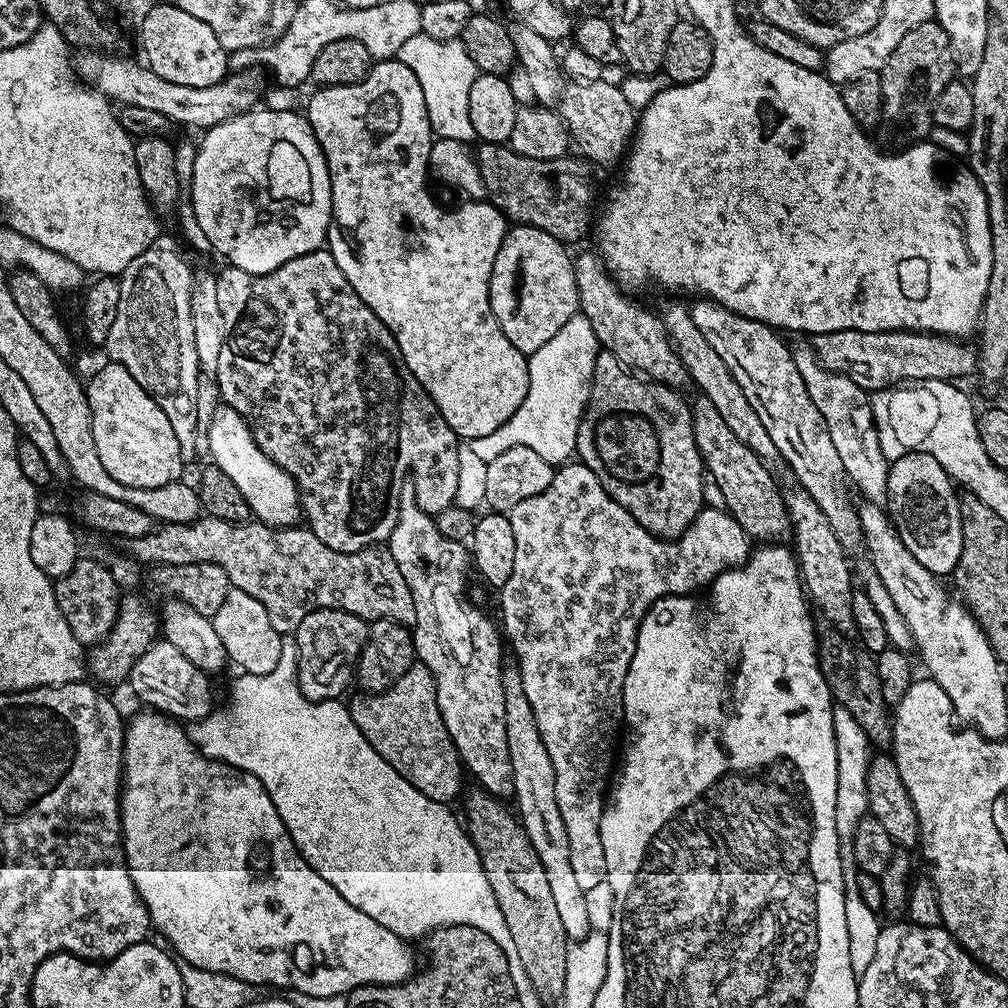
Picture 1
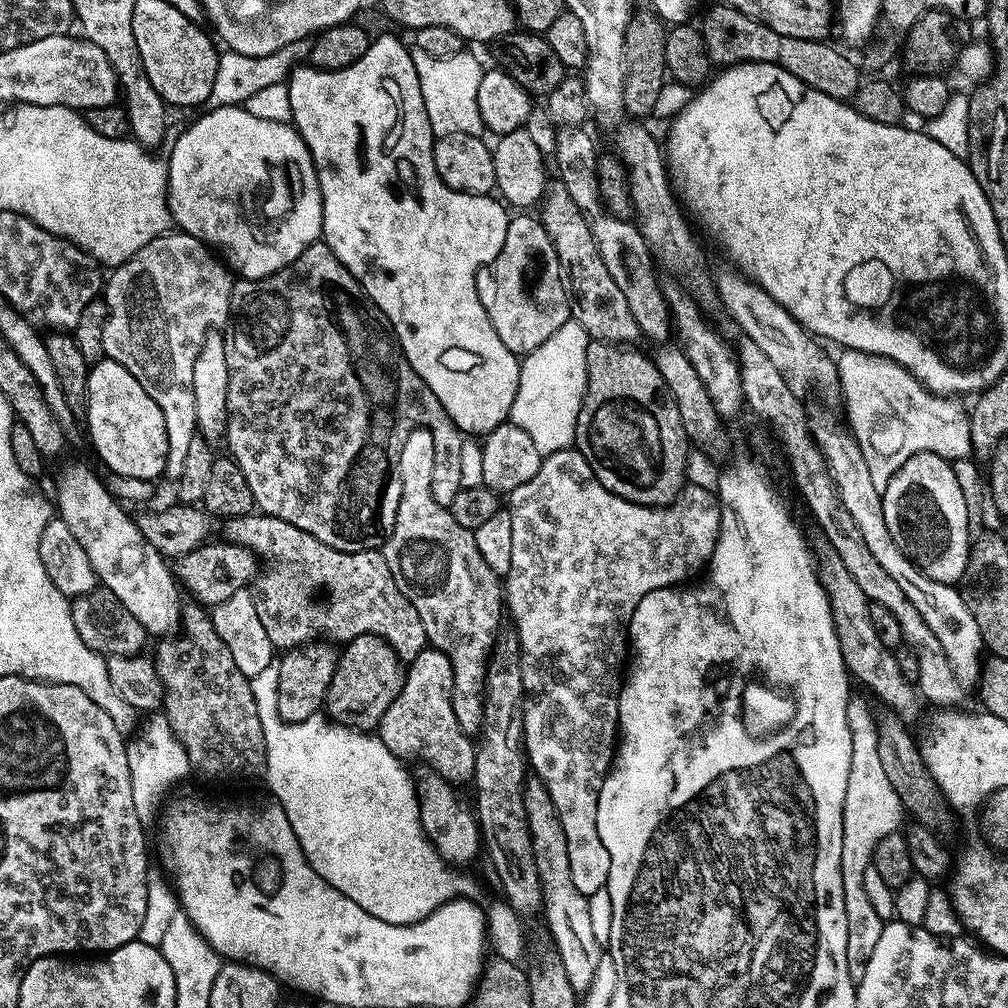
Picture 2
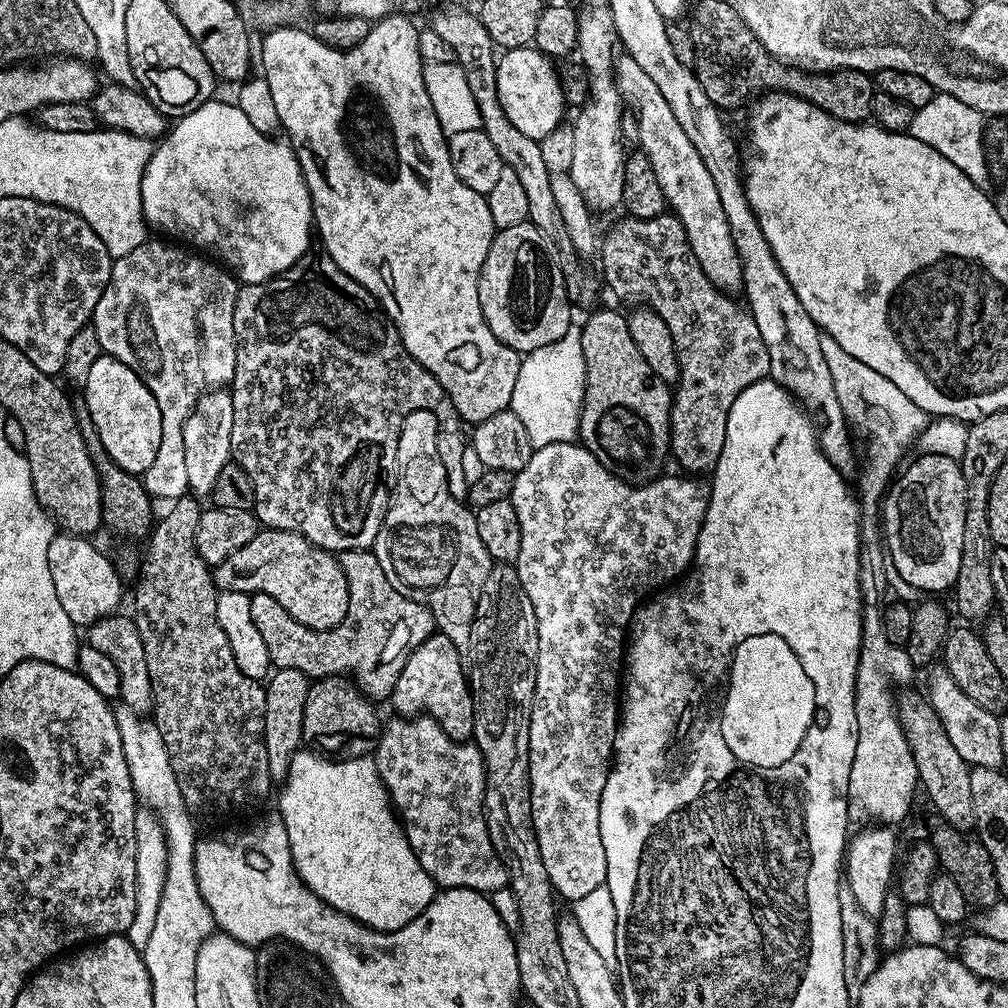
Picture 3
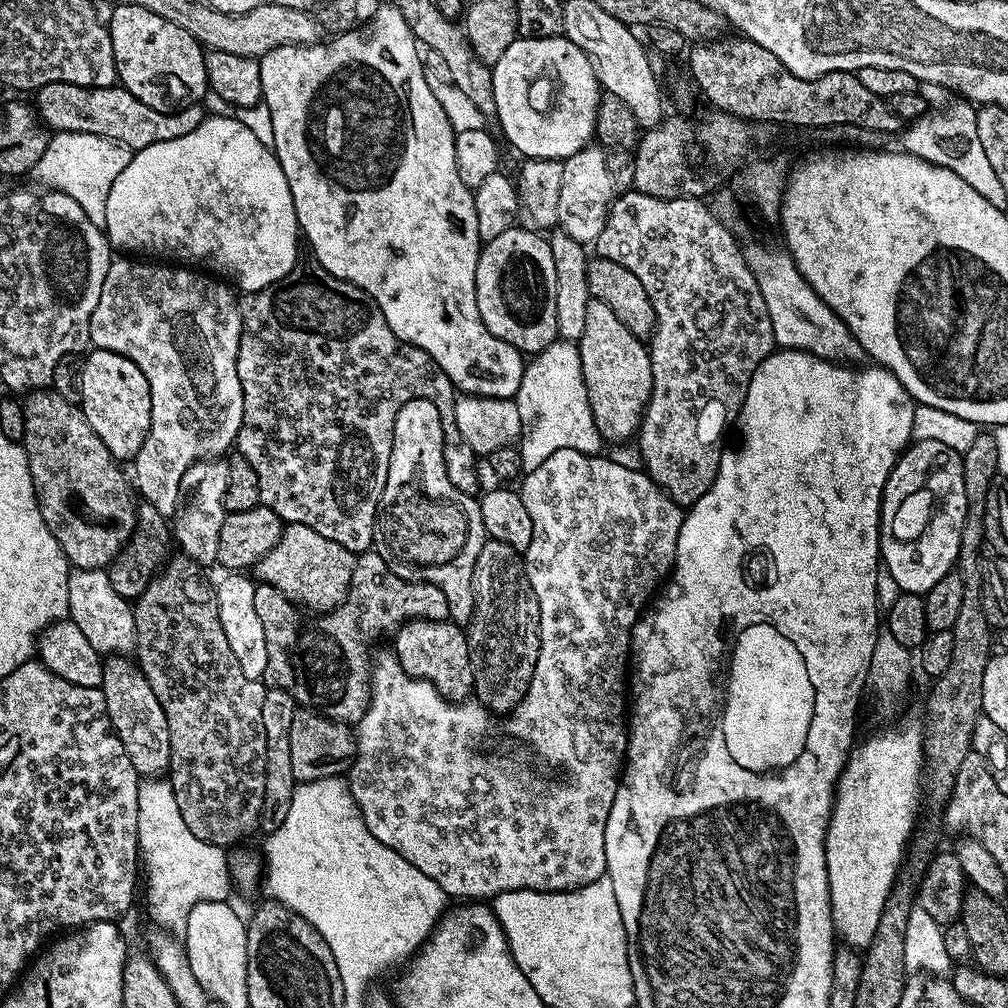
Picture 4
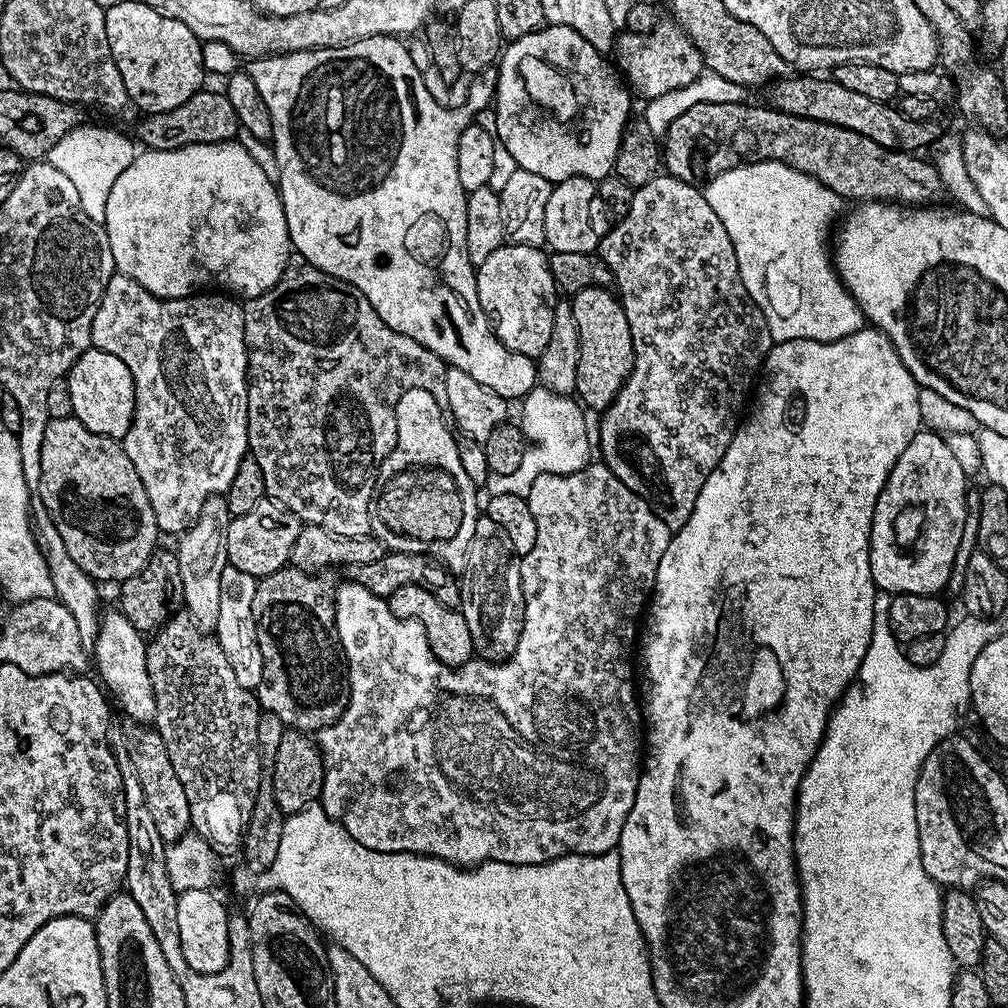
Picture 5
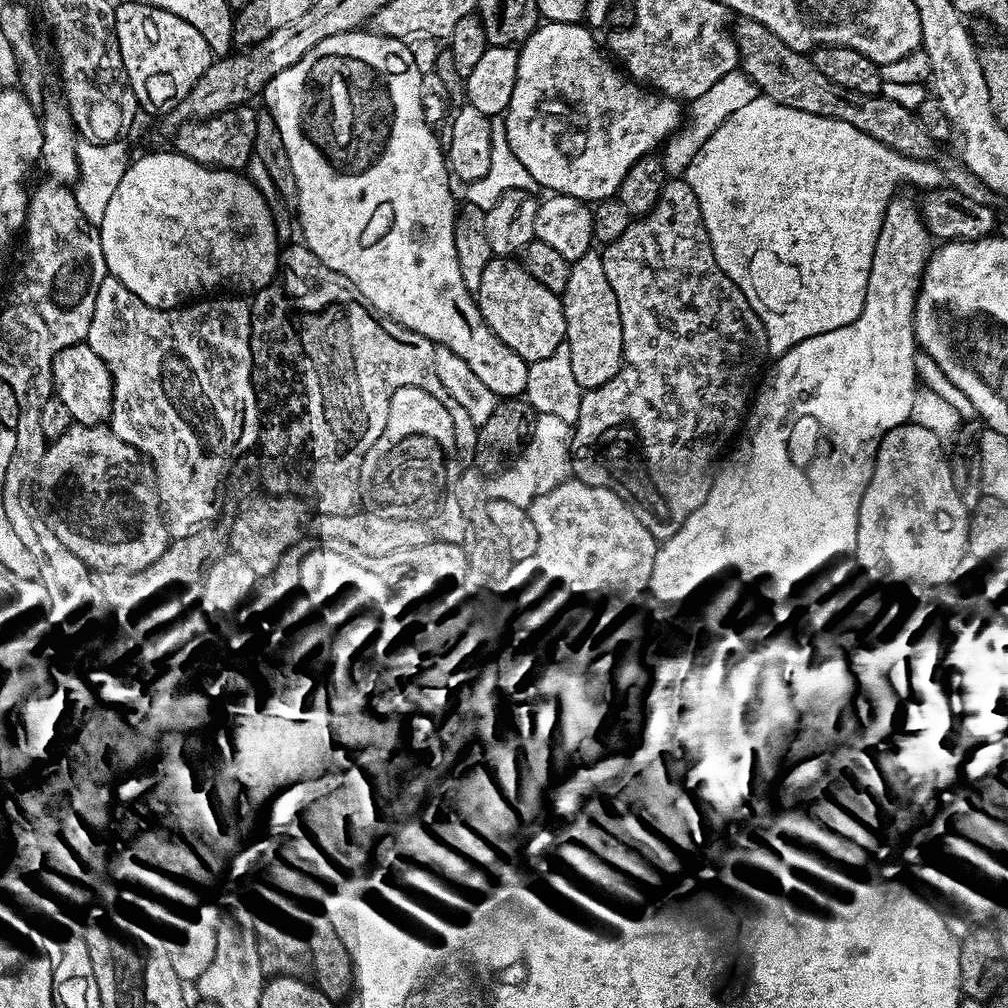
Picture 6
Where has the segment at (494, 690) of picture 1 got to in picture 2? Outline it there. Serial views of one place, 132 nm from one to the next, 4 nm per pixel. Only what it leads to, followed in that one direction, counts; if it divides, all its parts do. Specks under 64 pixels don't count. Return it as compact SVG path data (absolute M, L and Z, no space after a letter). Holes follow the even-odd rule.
M431 427L415 428L406 438L406 446L402 446L398 465L400 501L396 521L382 545L382 551L386 566L390 566L390 574L394 574L394 582L398 582L398 590L402 590L414 610L418 610L418 618L422 618L422 626L426 626L429 645L442 650L446 658L450 658L450 666L454 670L454 714L464 732L476 734L484 727L484 679L488 676L494 637L501 631L502 580L494 574L494 570L490 570L490 566L486 566L478 550L475 531L466 526L458 526L451 511L438 499L437 493L436 496L432 493L432 475L435 472L437 475L437 437Z

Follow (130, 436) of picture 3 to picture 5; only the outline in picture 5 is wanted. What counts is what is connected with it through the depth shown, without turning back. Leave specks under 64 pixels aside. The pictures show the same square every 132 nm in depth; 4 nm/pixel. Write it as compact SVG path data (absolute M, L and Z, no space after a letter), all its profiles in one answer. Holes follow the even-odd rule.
M90 347L73 362L66 379L72 415L82 422L82 426L94 434L123 441L124 435L130 430L136 409L134 380L130 378L126 362L122 362L122 358L117 358L115 354L106 354L106 350Z

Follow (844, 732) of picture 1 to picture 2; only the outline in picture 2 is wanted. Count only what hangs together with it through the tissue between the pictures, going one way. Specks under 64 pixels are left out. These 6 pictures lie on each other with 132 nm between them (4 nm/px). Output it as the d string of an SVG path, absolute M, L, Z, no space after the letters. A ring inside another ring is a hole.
M849 695L846 706L846 722L850 722L852 753L850 754L850 778L846 778L846 802L842 814L842 866L840 869L842 870L842 890L846 902L846 970L850 970L850 978L853 982L858 982L862 978L862 974L866 974L866 962L870 962L870 954L874 954L874 945L882 935L886 923L882 918L878 918L878 914L864 889L866 870L872 867L872 855L878 842L882 842L882 838L886 838L886 834L901 831L902 825L900 823L906 820L905 806L898 798L898 794L894 794L894 786L890 786L882 762L878 759L878 738L880 735L876 729L877 713L872 712L871 706L868 705L869 697L864 696Z

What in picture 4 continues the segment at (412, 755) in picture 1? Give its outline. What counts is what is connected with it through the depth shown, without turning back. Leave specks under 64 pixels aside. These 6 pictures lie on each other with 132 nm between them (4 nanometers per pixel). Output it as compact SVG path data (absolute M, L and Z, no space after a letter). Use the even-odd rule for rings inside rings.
M405 620L395 629L394 651L402 670L419 680L430 682L447 700L459 702L473 695L474 674L468 649L468 633L461 625L446 620Z

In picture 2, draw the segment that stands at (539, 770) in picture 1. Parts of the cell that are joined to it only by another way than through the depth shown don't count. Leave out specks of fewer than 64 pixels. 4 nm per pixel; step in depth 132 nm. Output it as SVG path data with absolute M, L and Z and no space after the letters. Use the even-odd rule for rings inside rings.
M532 778L525 783L524 801L526 802L526 822L530 826L530 842L534 846L534 862L538 862L538 878L542 890L542 917L548 923L548 932L552 935L554 951L560 957L560 961L566 966L566 978L570 978L570 986L578 994L583 994L590 986L594 978L595 970L602 955L602 945L598 938L594 938L594 926L590 923L590 906L588 897L574 886L574 874L570 874L570 854L566 846L566 832L562 830L562 822L556 813L554 802L546 790L544 781L539 778Z

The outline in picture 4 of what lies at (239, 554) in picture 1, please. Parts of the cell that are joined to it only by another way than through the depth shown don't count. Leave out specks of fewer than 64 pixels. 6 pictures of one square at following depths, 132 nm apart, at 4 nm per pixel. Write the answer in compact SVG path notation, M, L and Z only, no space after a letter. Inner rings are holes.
M375 550L357 555L347 600L323 619L309 618L269 584L257 587L254 607L266 634L268 661L264 675L267 683L290 694L297 705L319 710L331 720L349 726L360 723L370 703L370 651L364 640L379 632L391 633L405 620L413 618L449 619L446 594L442 594L438 586L398 578Z

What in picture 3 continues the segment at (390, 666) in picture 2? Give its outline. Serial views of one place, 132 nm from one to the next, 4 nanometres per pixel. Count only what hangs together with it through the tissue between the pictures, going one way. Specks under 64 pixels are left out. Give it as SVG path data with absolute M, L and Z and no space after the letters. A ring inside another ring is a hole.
M347 675L313 679L308 685L306 710L302 714L303 743L308 746L316 743L315 747L324 754L339 754L344 758L367 756L375 749L382 731L382 719L376 713L376 708L377 705L363 695Z

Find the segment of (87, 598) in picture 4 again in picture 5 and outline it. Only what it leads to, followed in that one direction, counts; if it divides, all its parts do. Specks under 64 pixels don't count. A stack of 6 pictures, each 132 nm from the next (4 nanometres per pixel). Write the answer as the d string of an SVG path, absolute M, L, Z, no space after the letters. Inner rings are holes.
M105 611L101 615L94 649L94 672L95 668L97 672L95 675L106 689L107 695L115 703L117 700L121 710L132 719L132 722L140 726L151 725L156 718L154 686L150 682L150 674L146 666L147 653L145 637L138 630L134 630L130 622L126 622L126 618L120 611Z

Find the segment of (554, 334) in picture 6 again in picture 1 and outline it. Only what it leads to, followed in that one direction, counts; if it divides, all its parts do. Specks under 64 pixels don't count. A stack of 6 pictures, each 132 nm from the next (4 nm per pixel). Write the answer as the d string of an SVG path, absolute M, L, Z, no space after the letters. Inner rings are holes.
M517 224L504 233L490 278L490 306L502 334L522 353L531 354L538 346L546 346L579 309L578 282L568 252L558 238L534 226Z

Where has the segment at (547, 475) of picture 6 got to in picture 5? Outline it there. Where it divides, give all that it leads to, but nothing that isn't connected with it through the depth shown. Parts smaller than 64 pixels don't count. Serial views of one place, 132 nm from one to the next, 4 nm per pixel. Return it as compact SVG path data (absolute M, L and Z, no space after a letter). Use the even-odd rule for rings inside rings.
M537 386L523 397L521 404L524 405L520 408L518 425L524 432L527 448L522 457L522 464L514 474L489 475L486 488L493 496L514 494L527 497L530 486L534 486L534 478L542 474L570 474L582 470L590 463L591 456L588 455L594 452L593 441L592 444L588 441L588 424L584 421L583 412L585 409L571 395Z

